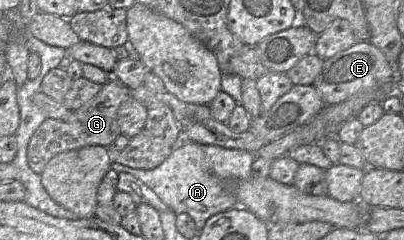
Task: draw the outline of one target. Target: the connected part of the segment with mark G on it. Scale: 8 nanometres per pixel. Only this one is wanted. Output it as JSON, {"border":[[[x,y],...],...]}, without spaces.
{"border":[[[112,76],[95,97],[73,111],[68,121],[47,118],[34,132],[28,144],[27,159],[30,168],[40,175],[47,163],[59,153],[86,146],[108,147],[121,134],[117,112],[129,96],[130,89]]]}

